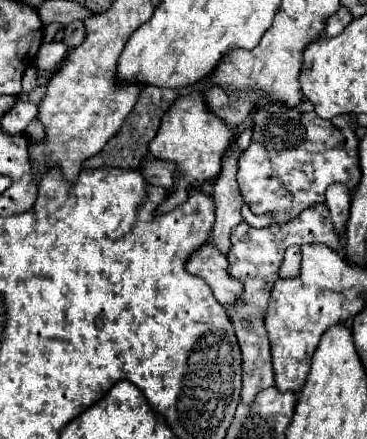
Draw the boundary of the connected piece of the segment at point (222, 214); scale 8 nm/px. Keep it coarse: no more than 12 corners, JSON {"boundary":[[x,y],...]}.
{"boundary":[[232,143],[212,187],[216,223],[212,243],[228,253],[230,229],[240,225],[236,183],[242,149]]}

